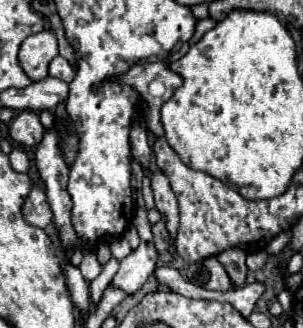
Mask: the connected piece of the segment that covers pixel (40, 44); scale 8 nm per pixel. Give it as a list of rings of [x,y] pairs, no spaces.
[[[41,31],[41,33],[29,35],[21,43],[19,65],[31,81],[41,81],[47,77],[47,65],[55,55],[59,55],[55,33],[53,31]]]

